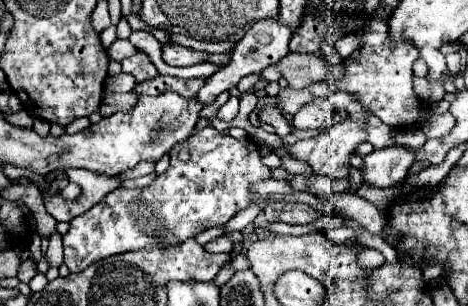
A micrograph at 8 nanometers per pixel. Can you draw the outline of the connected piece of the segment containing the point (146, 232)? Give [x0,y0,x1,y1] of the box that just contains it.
[63,127,271,273]

